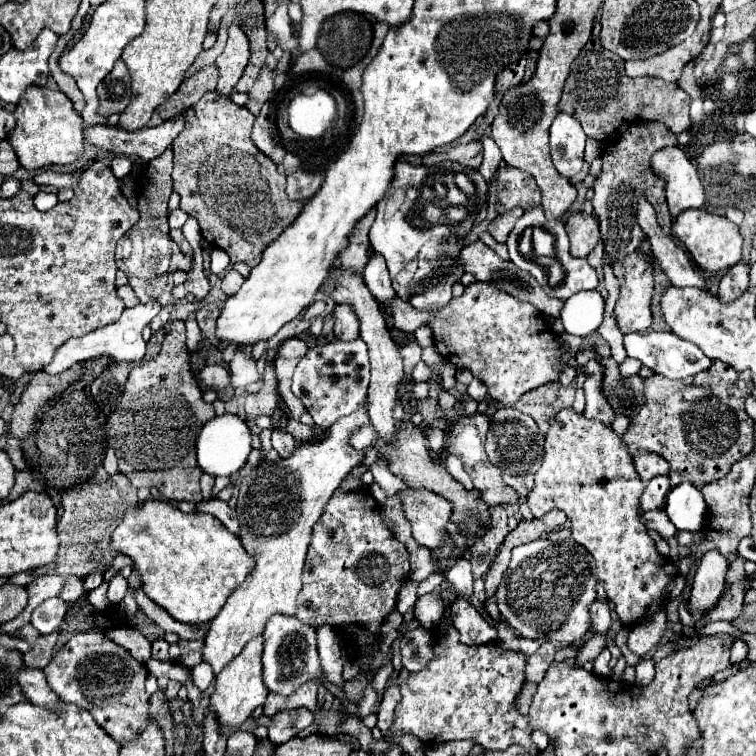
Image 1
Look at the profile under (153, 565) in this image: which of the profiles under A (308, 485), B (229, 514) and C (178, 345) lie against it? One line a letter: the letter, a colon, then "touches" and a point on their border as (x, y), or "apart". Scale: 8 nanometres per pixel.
A: touches (242, 581)
B: touches (218, 520)
C: touches (168, 500)

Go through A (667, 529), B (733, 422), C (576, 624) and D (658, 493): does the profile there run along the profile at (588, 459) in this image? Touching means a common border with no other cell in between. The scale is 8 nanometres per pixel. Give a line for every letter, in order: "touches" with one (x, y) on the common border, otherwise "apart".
A: touches (644, 520)
B: touches (627, 445)
C: touches (589, 553)
D: touches (640, 497)

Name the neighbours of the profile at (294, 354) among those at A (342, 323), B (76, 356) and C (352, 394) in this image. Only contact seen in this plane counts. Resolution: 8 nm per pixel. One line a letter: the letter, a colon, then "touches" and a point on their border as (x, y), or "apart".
A: apart
B: apart
C: touches (291, 380)

